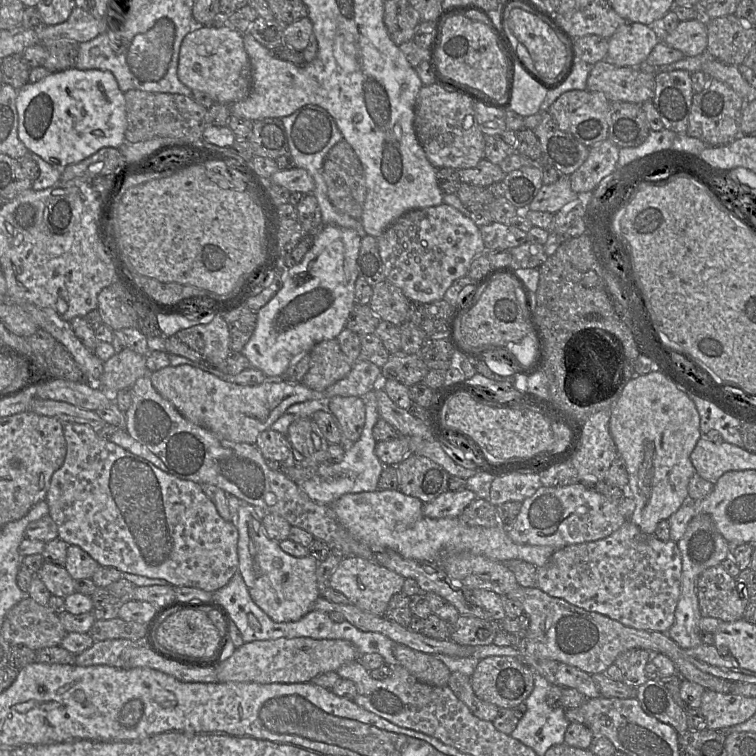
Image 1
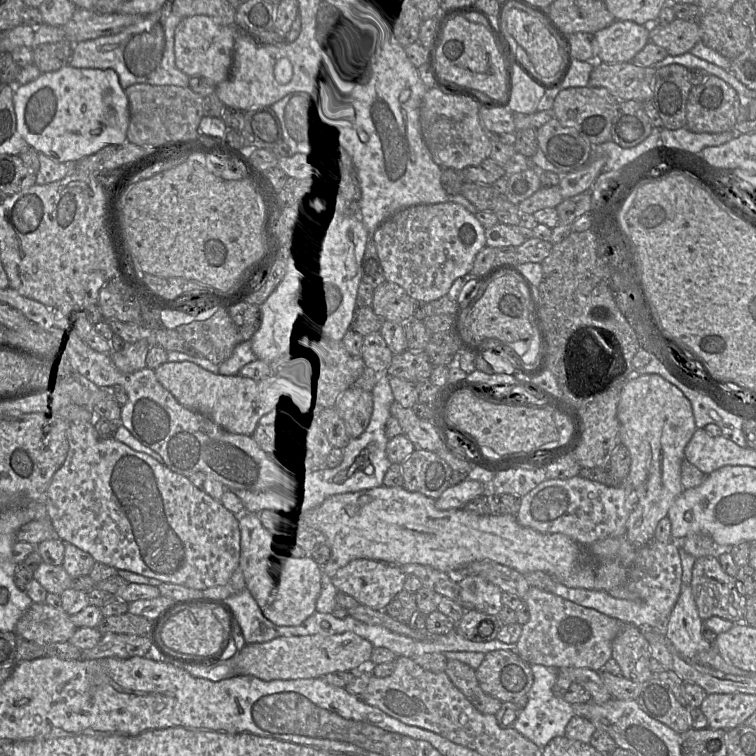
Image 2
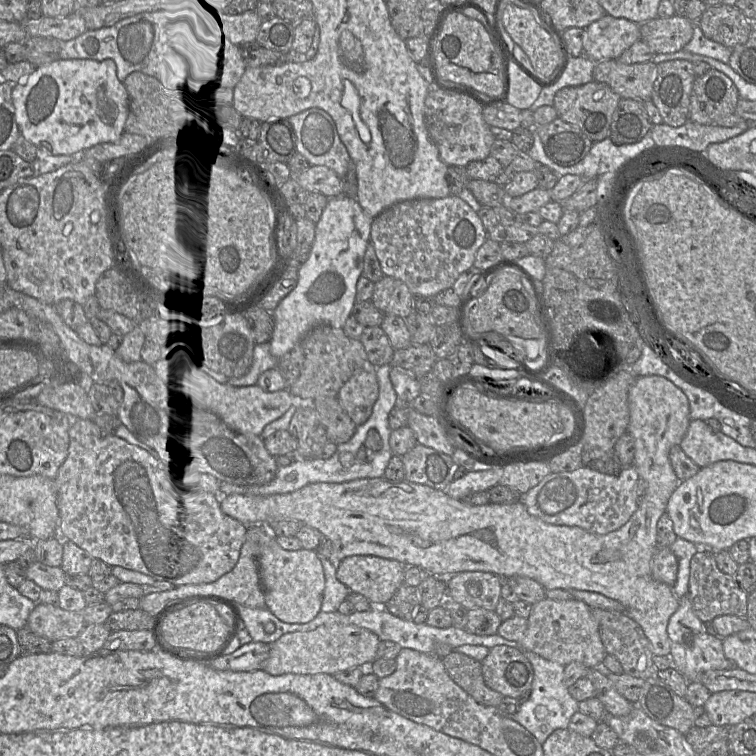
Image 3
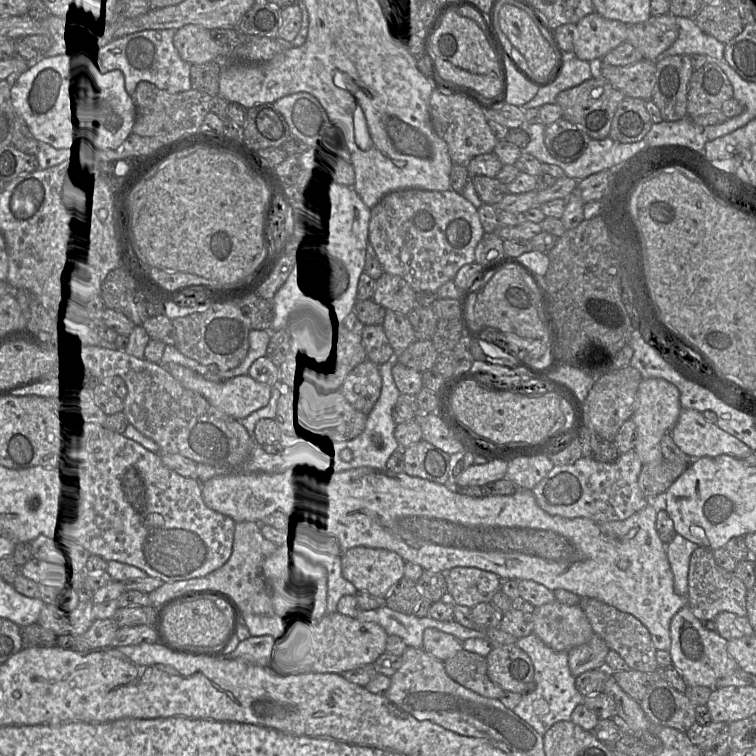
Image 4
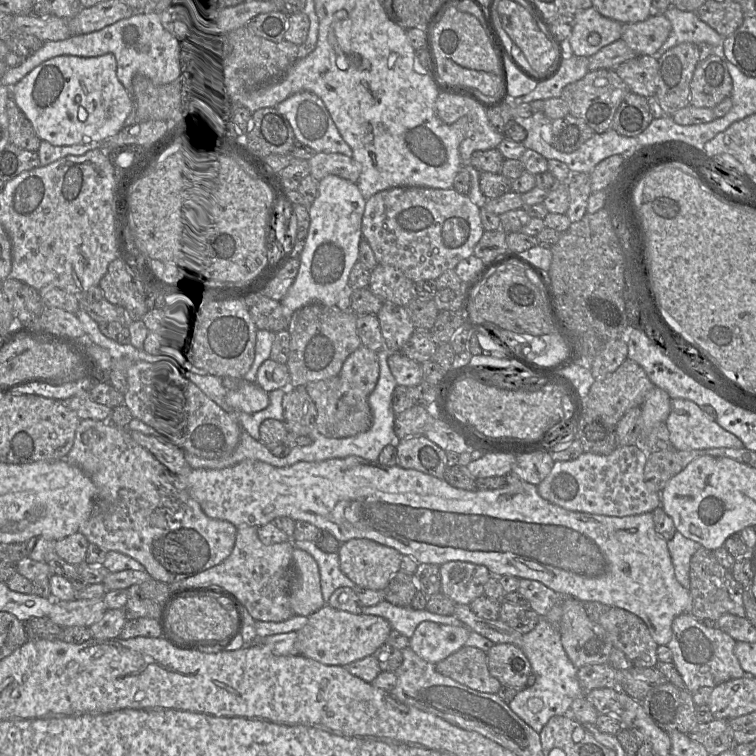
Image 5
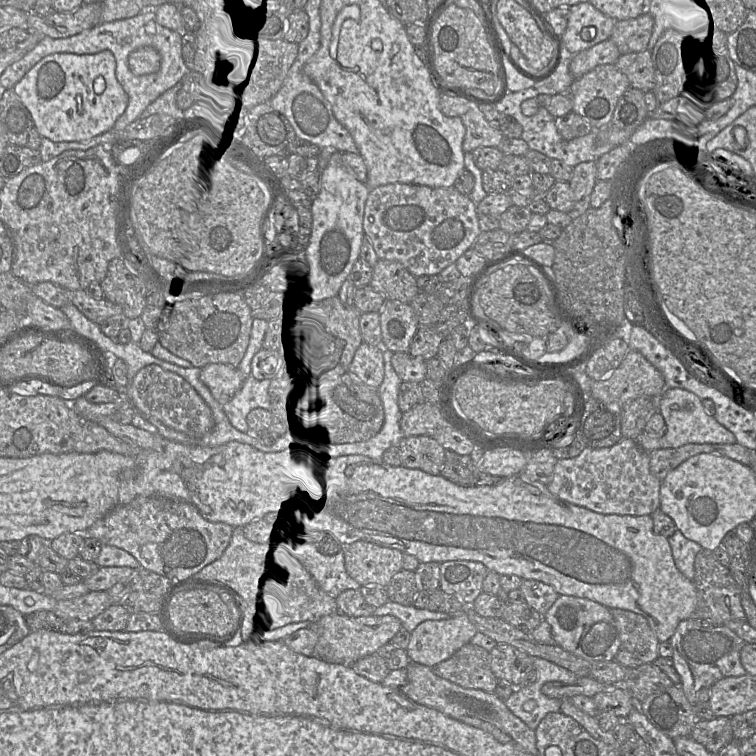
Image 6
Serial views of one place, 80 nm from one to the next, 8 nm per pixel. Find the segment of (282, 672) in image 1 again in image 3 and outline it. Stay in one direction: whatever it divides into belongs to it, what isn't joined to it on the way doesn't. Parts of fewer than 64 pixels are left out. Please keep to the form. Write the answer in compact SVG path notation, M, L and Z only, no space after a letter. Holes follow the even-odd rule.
M324 624L307 632L290 632L270 643L268 658L261 669L277 676L287 673L334 675L355 667L368 666L377 658L380 639L373 632L355 625Z

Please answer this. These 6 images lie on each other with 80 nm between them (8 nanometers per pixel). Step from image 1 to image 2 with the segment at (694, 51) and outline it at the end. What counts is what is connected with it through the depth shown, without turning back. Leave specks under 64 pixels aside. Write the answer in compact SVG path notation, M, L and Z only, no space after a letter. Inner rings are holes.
M676 18L668 24L650 26L650 41L664 48L669 55L680 55L690 50L701 40L698 20Z

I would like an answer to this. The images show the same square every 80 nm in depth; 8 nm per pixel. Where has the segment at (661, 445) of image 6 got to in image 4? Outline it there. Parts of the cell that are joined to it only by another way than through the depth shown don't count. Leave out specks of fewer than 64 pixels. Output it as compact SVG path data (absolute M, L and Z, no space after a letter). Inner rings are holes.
M682 408L670 433L676 445L690 459L722 454L744 459L755 453L744 442L707 421L703 413L695 409Z

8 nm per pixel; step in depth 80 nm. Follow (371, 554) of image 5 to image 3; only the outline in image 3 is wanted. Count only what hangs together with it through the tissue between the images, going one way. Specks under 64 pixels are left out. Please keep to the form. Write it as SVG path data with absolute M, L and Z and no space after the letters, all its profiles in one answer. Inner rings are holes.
M354 555L344 558L336 569L337 579L350 589L366 597L373 606L382 607L404 583L405 565L392 559L373 555Z

